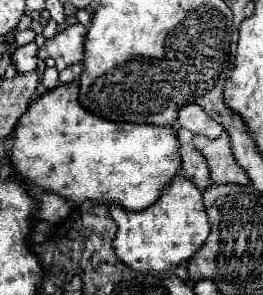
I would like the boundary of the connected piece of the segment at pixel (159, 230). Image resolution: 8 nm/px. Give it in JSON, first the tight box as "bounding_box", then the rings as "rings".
{"bounding_box":[109,175,211,273],"rings":[[[181,175],[163,187],[161,197],[151,207],[141,211],[125,211],[119,205],[111,205],[109,211],[119,227],[113,239],[115,255],[139,273],[163,273],[177,267],[205,243],[211,231],[201,191]]]}

